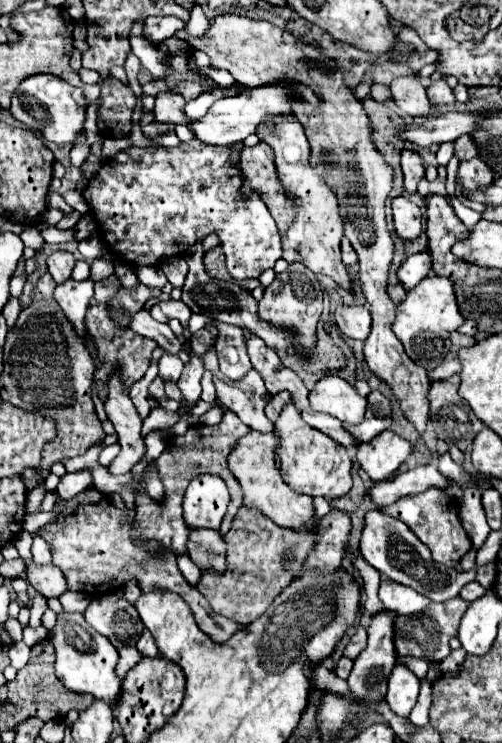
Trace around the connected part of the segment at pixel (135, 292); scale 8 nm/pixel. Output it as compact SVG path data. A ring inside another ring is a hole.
M138 283L132 289L118 289L118 293L108 301L110 321L120 329L130 327L132 315L142 311L152 297L160 297L160 293L160 287L148 287L144 283Z

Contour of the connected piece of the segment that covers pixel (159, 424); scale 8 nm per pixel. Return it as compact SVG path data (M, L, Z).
M162 407L152 409L142 426L142 435L146 436L152 430L168 430L178 422L180 415L178 411L167 411Z

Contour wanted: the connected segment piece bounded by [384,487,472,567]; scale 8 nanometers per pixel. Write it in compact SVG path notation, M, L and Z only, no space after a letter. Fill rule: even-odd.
M432 487L426 493L412 495L412 497L402 497L392 507L388 505L384 509L384 513L390 513L394 519L402 519L412 529L412 533L424 545L428 545L428 549L432 551L434 561L438 561L438 563L454 567L472 549L472 541L466 535L466 531L464 531L464 527L458 519L458 503L454 499L450 499L440 489Z

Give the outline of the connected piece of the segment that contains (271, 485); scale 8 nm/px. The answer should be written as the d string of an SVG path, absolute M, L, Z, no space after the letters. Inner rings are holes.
M254 431L238 439L234 451L228 455L228 467L244 491L244 507L258 509L280 527L288 527L288 529L316 527L316 511L314 511L312 499L306 495L294 493L280 477L280 471L274 463L276 445L278 445L278 437L274 433L264 435L264 433Z

